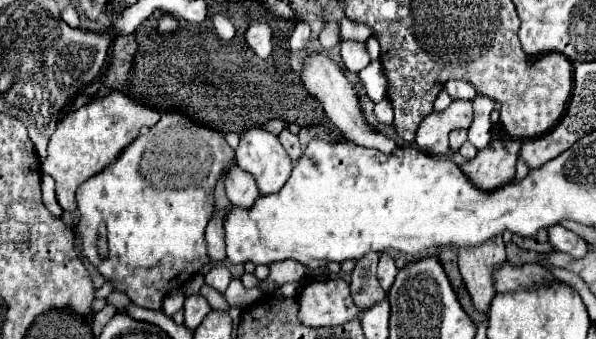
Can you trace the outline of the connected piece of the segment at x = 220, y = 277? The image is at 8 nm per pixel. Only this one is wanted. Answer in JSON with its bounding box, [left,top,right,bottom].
[204,266,232,292]

